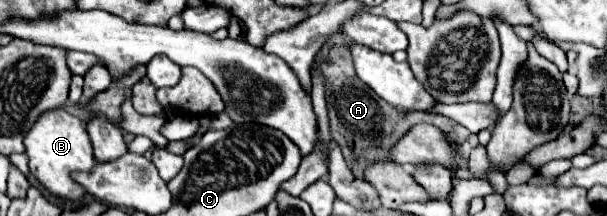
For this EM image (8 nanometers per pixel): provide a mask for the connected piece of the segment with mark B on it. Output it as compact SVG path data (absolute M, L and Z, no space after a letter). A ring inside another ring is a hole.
M53 108L43 112L43 116L39 116L39 120L35 120L35 124L31 126L31 130L25 134L25 150L29 154L29 168L31 174L55 196L63 198L63 200L79 200L85 190L81 186L77 186L71 180L71 172L75 170L91 170L91 166L95 166L95 158L93 158L93 146L89 140L89 134L85 130L85 124L69 114L65 108Z

